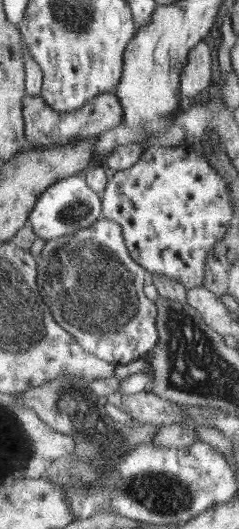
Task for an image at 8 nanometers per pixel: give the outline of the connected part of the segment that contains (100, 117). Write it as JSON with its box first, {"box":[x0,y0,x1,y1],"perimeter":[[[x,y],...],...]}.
{"box":[23,93,124,147],"perimeter":[[[102,93],[92,98],[84,107],[71,112],[59,112],[41,96],[24,98],[23,115],[25,119],[25,136],[28,143],[43,147],[52,144],[68,144],[84,140],[96,140],[106,131],[118,128],[124,120],[124,107],[117,93]]]}

